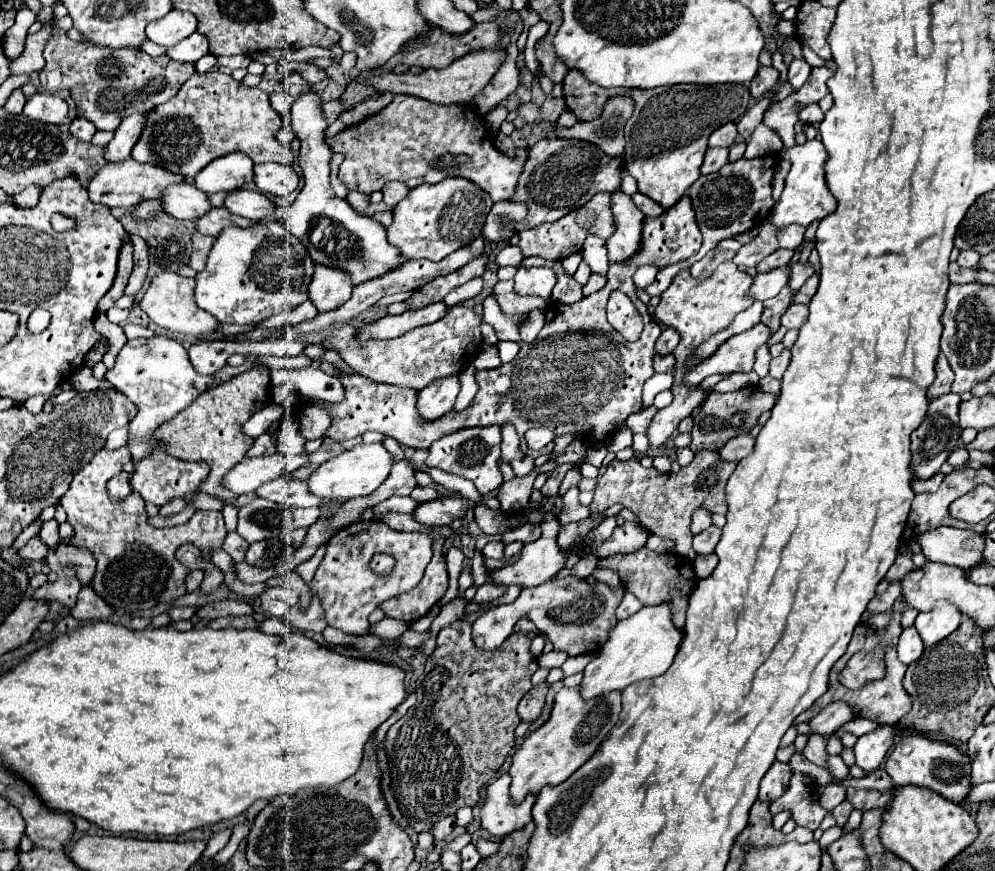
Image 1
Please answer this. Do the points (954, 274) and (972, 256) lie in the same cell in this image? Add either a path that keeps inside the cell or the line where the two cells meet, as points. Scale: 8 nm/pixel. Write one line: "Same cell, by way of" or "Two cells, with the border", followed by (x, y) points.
Two cells, with the border (956, 262), (962, 268), (973, 268), (975, 265), (978, 265), (979, 263)

